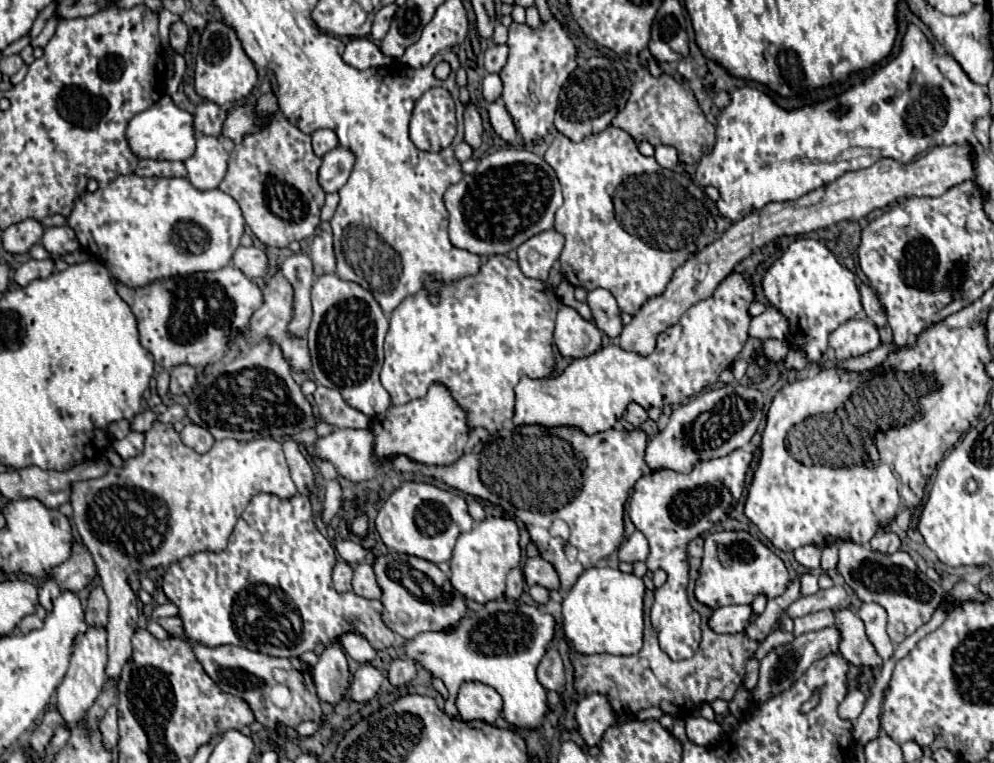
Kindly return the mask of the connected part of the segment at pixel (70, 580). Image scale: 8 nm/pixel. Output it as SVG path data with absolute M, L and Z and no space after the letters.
M74 540L70 560L58 568L52 568L50 578L60 586L60 590L68 588L76 592L76 588L84 590L86 586L90 586L96 578L96 564L88 548L80 540Z

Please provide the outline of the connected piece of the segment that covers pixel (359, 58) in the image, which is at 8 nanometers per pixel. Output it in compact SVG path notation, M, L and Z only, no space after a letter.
M352 38L346 44L342 58L344 58L346 64L360 68L360 70L380 68L380 66L386 66L386 64L392 62L380 52L380 48L370 38Z

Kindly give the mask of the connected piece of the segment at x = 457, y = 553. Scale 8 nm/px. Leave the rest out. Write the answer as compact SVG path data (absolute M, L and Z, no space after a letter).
M486 516L482 522L478 522L478 526L468 532L468 534L460 534L458 542L454 546L452 552L452 560L450 560L450 580L452 586L456 590L460 590L466 598L476 600L480 604L486 604L490 600L496 600L500 596L504 596L506 590L506 574L516 568L520 564L520 546L518 546L518 524L512 518L504 518L504 516Z

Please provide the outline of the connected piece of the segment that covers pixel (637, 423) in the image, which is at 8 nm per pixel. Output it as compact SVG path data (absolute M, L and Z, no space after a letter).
M630 404L628 406L628 412L626 412L626 420L634 426L634 428L640 428L646 420L648 420L648 414L644 408L640 408L638 404Z

